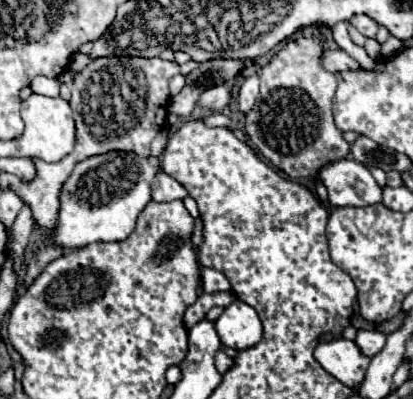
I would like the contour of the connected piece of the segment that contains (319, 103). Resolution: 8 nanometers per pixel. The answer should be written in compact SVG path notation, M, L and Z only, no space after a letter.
M295 36L289 40L265 66L261 66L261 94L245 120L251 146L293 180L311 178L323 164L341 160L349 154L349 144L333 122L337 78L321 66L321 54L327 48L323 36Z

